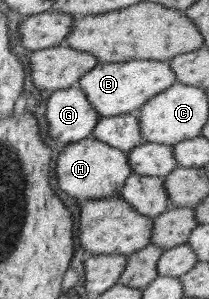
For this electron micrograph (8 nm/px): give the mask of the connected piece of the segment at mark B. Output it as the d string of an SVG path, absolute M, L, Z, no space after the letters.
M133 60L129 62L97 63L78 80L90 105L101 117L138 113L141 105L177 82L169 61Z

